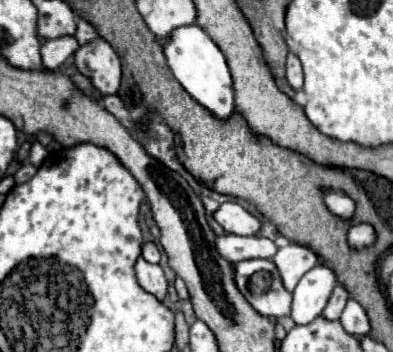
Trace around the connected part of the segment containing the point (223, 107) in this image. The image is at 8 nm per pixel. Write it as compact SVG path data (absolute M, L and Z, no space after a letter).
M198 25L188 27L176 27L168 39L156 37L156 41L162 45L164 57L168 61L168 67L172 69L174 77L180 81L180 85L194 97L200 105L210 109L218 119L228 119L234 111L234 89L232 89L232 77L226 65L226 59L218 45L208 37L204 29Z

